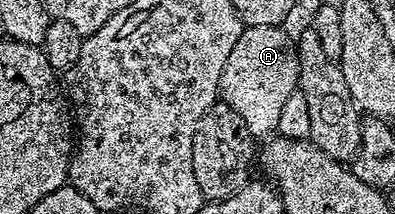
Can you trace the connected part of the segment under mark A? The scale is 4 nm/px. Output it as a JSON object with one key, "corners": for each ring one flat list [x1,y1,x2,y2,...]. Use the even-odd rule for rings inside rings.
{"corners":[[244,26,241,37,237,37,237,45,233,45,233,53,229,53,229,61,225,61,225,69,221,73,219,93,222,102,227,103,229,109,235,110,245,120,252,137,267,137,276,130,285,101,299,85,295,39,287,36,283,30,282,26]]}

